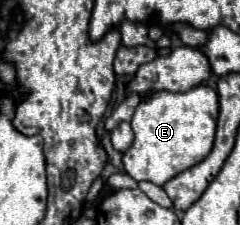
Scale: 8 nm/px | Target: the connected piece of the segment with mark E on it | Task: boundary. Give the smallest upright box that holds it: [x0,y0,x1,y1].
[122,84,218,186]

